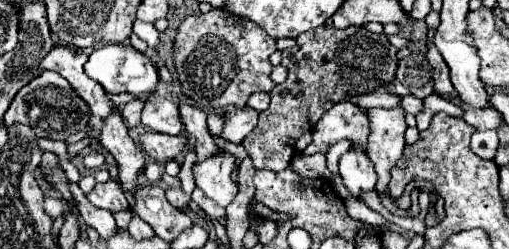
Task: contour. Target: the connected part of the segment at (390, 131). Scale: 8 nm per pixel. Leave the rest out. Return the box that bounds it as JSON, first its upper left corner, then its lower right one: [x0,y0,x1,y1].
[365,107,405,193]

